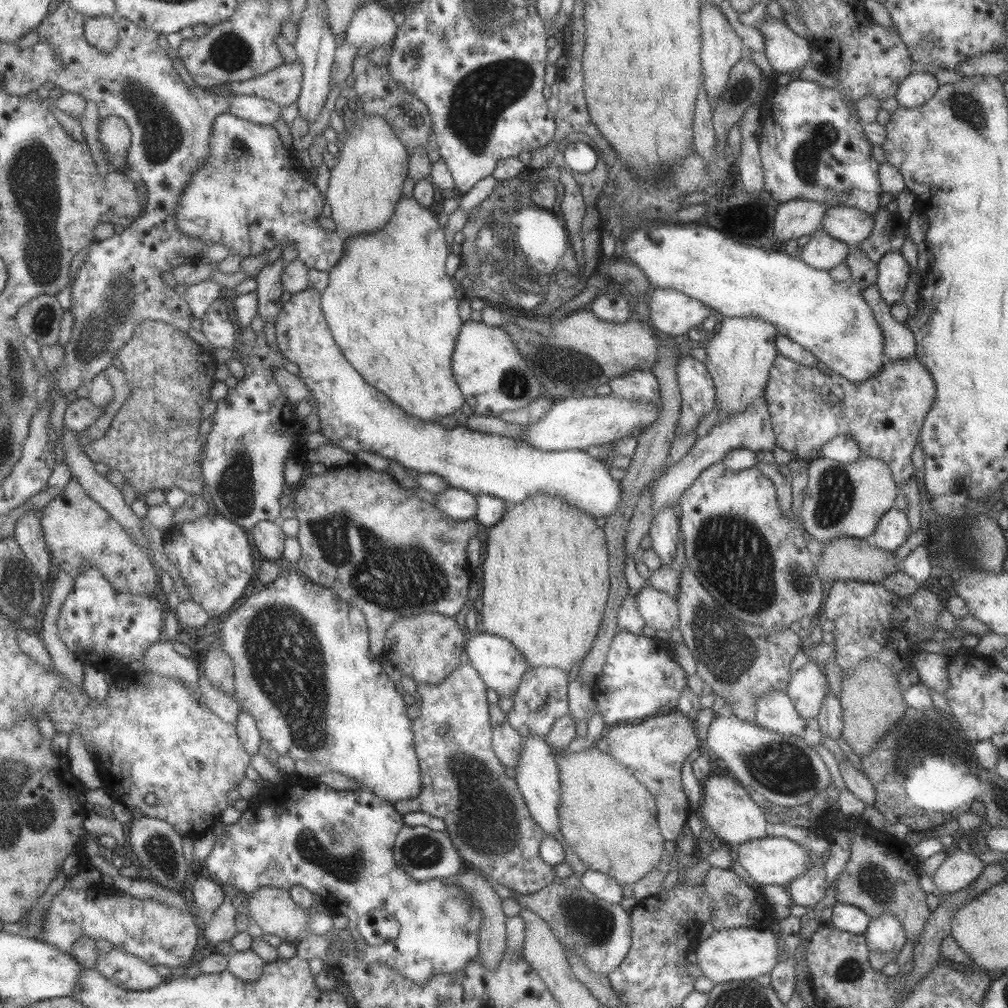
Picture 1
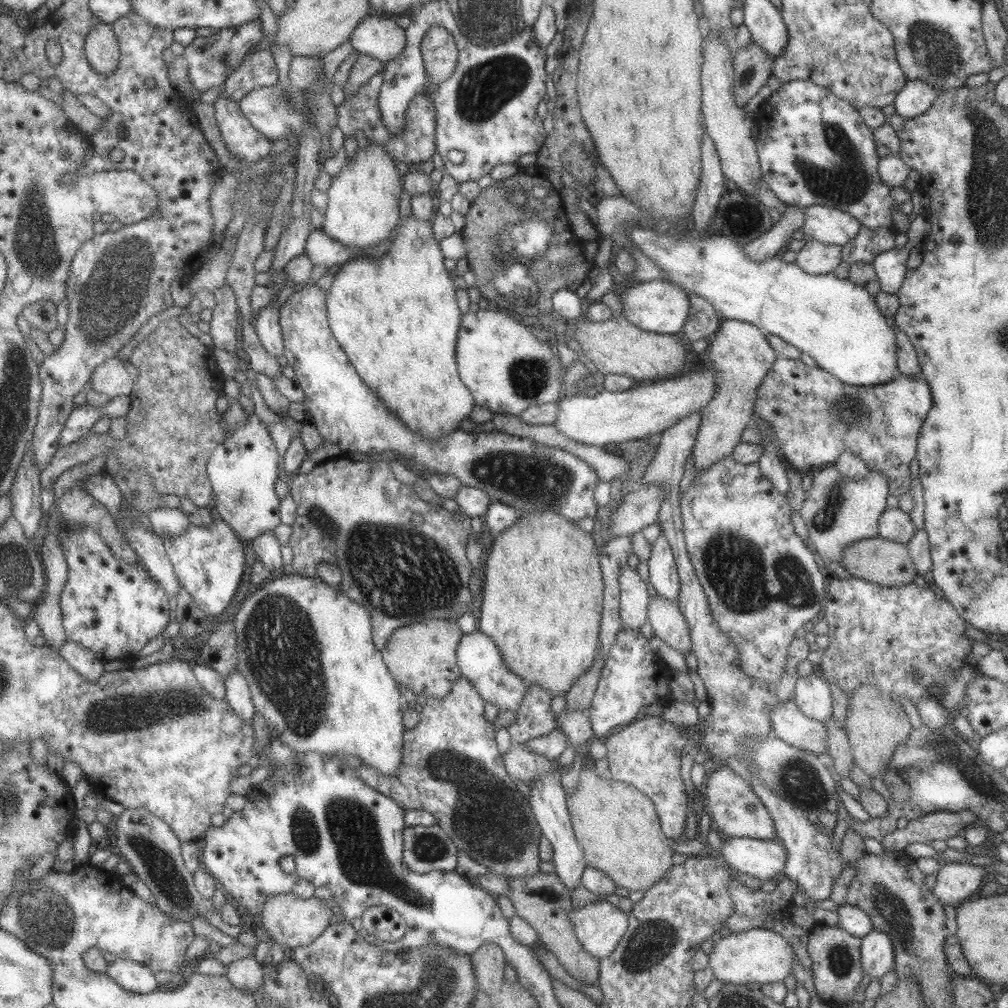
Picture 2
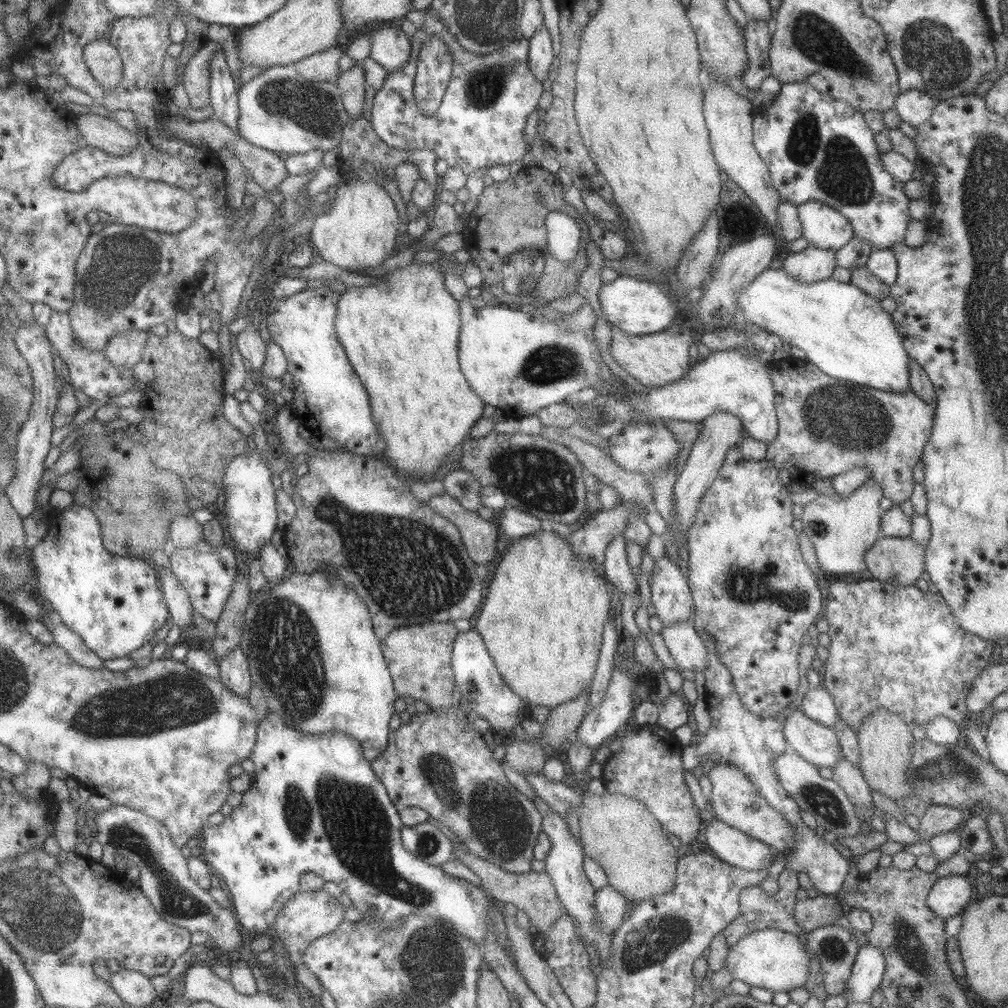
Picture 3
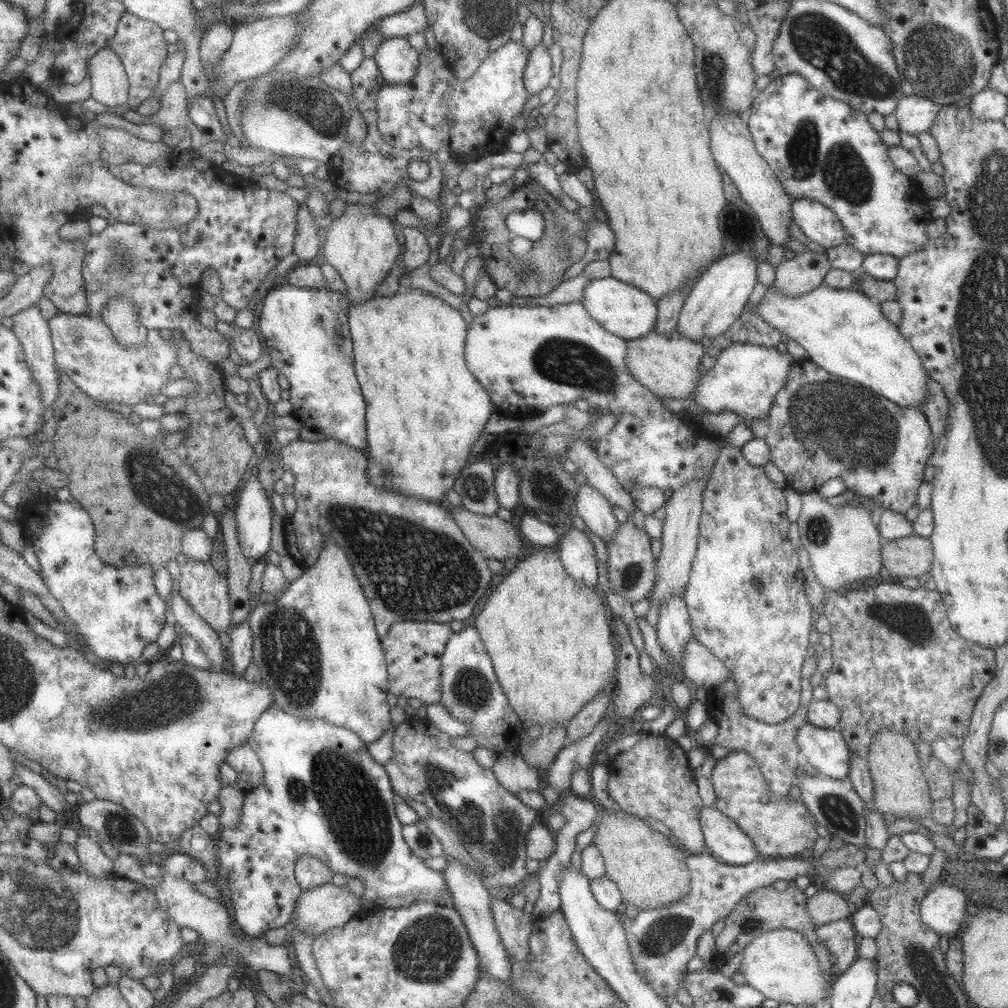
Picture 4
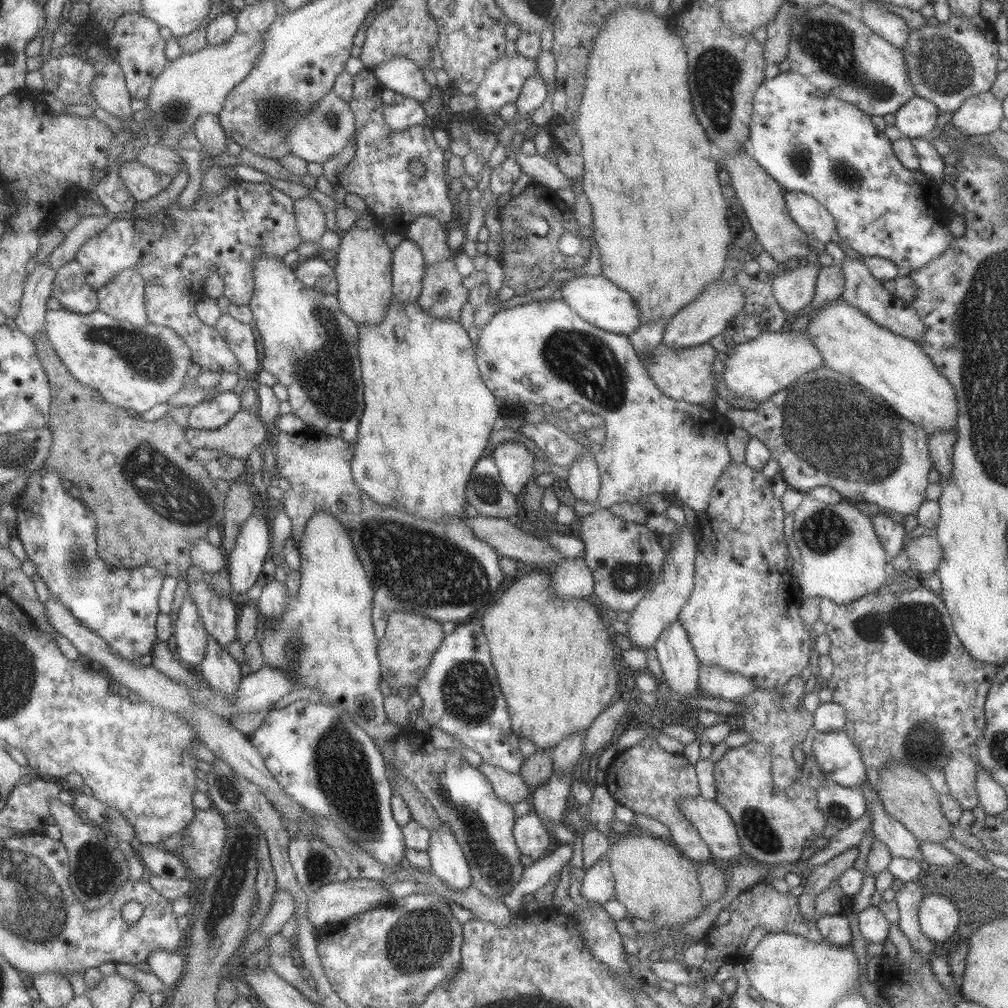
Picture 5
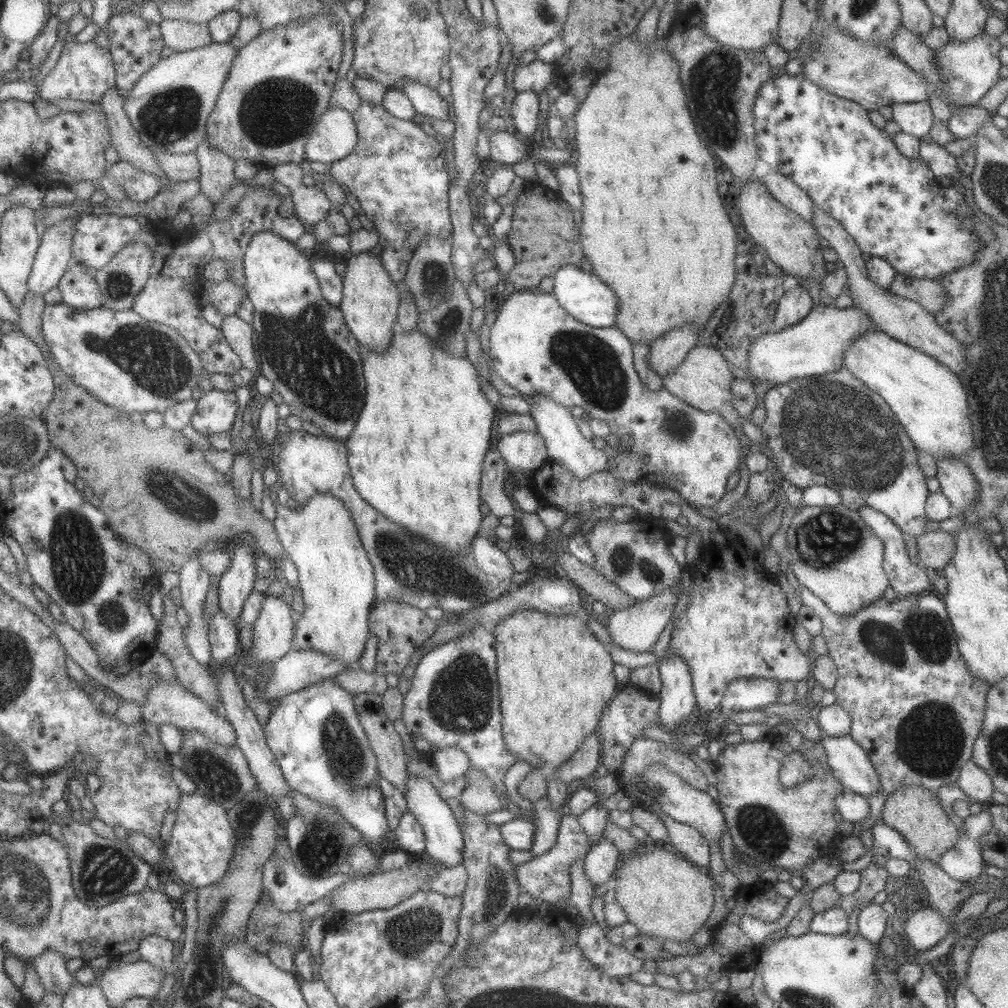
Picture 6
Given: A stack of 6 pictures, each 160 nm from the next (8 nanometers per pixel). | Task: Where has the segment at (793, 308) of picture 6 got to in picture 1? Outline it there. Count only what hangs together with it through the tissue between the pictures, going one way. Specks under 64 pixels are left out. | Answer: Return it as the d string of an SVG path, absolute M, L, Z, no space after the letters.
M819 228L811 234L811 239L801 250L799 258L817 270L828 271L843 262L849 254L849 246L837 241Z

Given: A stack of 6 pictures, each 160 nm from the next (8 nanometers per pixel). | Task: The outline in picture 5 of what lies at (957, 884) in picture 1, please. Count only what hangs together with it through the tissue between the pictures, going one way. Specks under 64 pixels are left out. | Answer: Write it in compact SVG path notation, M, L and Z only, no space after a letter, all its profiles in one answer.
M941 895L923 896L918 906L918 923L925 937L937 947L955 932L958 913L955 905Z

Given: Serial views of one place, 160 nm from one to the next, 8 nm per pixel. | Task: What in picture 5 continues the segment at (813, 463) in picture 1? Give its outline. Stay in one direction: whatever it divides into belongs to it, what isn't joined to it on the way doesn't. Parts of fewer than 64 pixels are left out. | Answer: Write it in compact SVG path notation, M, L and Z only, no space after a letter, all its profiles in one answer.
M804 494L793 515L792 540L801 562L797 583L803 598L818 596L841 605L883 588L888 563L885 551L877 540L871 519L861 514L852 502L825 504Z

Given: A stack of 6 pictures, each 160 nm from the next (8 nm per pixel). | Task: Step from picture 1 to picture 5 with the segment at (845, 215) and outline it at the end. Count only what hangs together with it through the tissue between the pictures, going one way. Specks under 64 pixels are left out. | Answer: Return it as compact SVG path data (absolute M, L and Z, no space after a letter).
M783 191L787 213L803 233L815 241L827 244L840 242L835 221L817 200L803 192Z

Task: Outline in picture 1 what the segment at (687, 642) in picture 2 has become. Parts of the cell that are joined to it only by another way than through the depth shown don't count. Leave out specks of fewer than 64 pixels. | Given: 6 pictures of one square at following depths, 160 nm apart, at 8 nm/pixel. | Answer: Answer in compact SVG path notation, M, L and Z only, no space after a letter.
M649 584L635 591L634 599L645 625L655 630L676 628L679 620L676 599Z

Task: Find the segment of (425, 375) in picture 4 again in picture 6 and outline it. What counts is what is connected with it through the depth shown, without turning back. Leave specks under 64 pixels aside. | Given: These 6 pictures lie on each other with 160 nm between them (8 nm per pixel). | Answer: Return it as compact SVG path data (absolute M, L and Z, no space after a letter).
M417 328L411 332L396 330L386 352L365 350L362 355L362 373L366 384L364 403L353 425L351 434L348 434L348 437L343 440L347 451L346 462L350 468L349 474L353 486L369 506L385 516L387 520L403 526L409 534L421 536L423 540L427 540L427 542L431 542L431 544L435 544L439 548L445 548L449 552L453 550L453 554L455 552L457 554L467 554L471 550L470 544L477 531L480 530L481 519L484 517L479 511L479 506L482 503L479 496L480 474L483 458L487 450L489 450L493 412L497 410L497 407L491 406L489 401L485 400L479 388L476 368L466 358L455 358L452 354L445 352L436 342L432 342L432 340L423 336Z

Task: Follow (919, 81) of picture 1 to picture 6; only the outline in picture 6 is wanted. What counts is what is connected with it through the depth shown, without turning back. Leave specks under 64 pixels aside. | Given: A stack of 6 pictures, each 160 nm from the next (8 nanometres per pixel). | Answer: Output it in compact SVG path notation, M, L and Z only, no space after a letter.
M893 103L891 107L891 118L899 126L901 132L921 138L929 132L932 125L932 110L929 103Z

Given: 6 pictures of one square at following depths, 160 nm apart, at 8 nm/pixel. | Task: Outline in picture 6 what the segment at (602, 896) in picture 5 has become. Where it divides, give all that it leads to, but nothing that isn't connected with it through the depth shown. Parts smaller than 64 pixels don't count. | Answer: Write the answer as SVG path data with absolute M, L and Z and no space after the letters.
M604 836L588 848L583 858L583 870L596 892L601 892L602 884L615 874L620 858L612 841Z

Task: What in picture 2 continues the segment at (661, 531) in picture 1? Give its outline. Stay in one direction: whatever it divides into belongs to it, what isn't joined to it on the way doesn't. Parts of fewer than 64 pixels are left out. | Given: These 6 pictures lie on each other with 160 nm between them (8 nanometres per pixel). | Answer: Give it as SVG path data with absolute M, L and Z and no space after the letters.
M661 534L650 546L648 582L653 586L656 596L665 600L677 601L679 596L679 577L672 550Z

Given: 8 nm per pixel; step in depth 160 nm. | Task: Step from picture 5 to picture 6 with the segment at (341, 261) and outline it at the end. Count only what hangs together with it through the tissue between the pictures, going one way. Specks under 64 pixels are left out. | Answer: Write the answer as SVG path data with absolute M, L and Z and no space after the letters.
M370 252L350 256L342 278L342 299L338 308L347 329L361 346L362 352L365 350L386 352L396 331L400 297L397 284L388 277L387 271L381 266L379 257L370 256Z

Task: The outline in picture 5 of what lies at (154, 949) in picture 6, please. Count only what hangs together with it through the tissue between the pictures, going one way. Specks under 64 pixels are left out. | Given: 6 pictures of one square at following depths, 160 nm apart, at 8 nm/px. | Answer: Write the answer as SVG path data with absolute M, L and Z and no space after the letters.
M152 950L146 956L146 963L151 972L161 980L165 989L176 984L184 969L184 956L180 951Z

